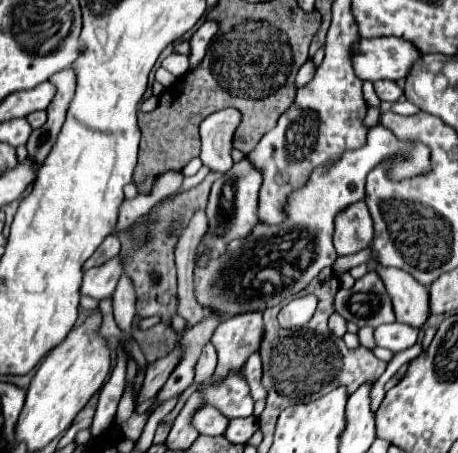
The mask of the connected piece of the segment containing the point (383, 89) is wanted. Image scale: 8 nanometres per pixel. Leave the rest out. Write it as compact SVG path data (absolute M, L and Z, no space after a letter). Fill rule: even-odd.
M387 79L375 81L375 93L379 95L381 101L391 101L391 103L395 103L403 95L399 85L395 81L387 81Z

